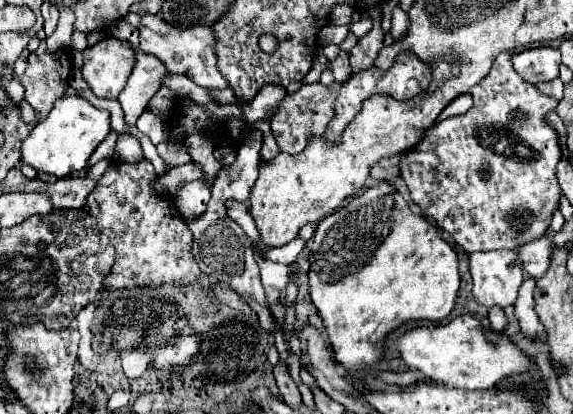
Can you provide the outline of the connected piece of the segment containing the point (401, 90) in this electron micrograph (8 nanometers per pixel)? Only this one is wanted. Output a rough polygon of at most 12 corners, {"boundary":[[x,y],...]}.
{"boundary":[[400,54],[394,66],[352,74],[336,98],[336,116],[324,138],[340,132],[366,98],[390,94],[408,100],[430,82],[416,56]]}

